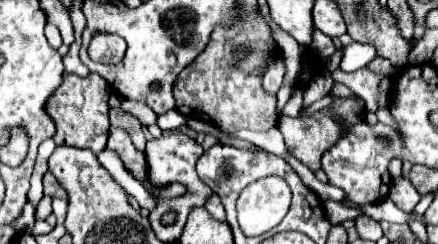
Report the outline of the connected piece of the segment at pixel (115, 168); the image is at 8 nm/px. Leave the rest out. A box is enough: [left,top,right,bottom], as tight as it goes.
[97,149,155,211]

